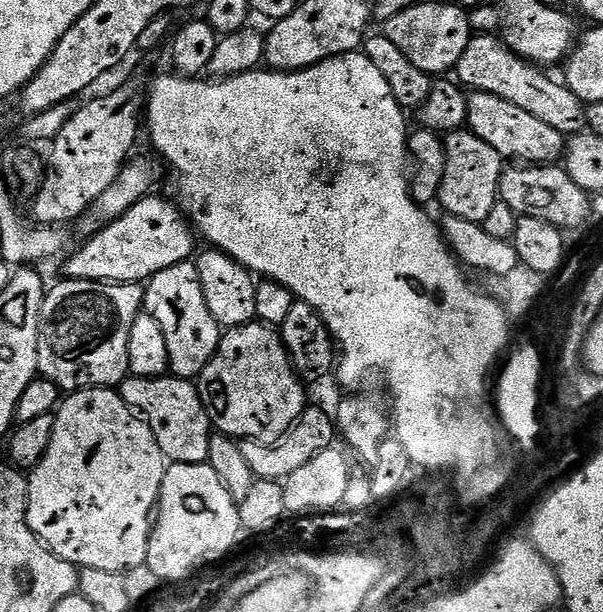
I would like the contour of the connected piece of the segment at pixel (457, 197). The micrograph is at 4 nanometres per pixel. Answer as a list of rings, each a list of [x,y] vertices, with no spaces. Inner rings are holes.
[[[470,129],[450,132],[445,139],[445,177],[439,186],[438,206],[443,206],[442,210],[453,217],[465,217],[465,221],[483,223],[493,205],[500,202],[499,181],[504,170],[505,160],[497,153],[497,149],[493,149],[493,145],[485,145],[485,141],[481,141],[481,137],[474,135]]]

